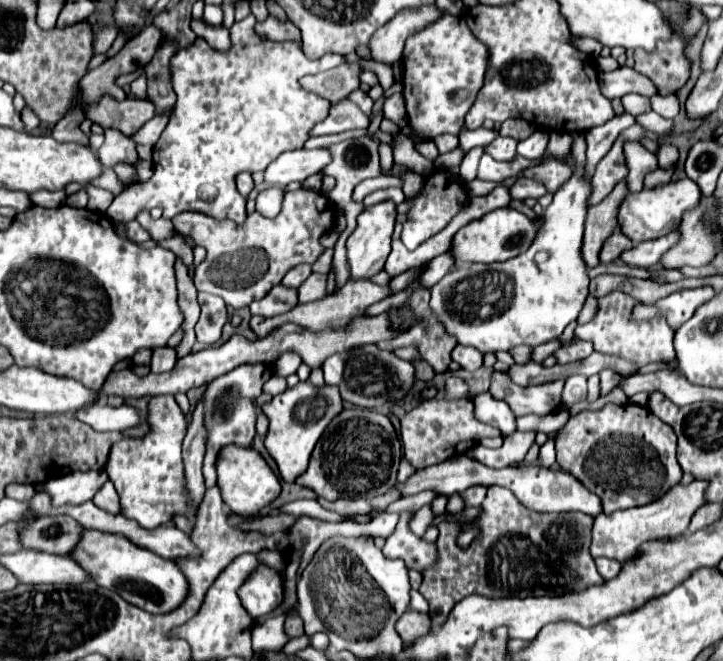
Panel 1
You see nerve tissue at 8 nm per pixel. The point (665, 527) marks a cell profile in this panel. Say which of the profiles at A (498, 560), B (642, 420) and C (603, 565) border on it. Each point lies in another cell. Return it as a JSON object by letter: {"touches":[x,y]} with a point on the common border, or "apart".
{"A":{"touches":[590,540]},"B":{"touches":[643,504]},"C":{"touches":[609,558]}}

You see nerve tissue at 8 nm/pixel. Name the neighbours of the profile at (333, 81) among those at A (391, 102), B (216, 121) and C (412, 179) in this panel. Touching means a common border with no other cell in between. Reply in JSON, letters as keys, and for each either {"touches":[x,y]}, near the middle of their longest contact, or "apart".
{"A":"apart","B":{"touches":[316,74]},"C":"apart"}

